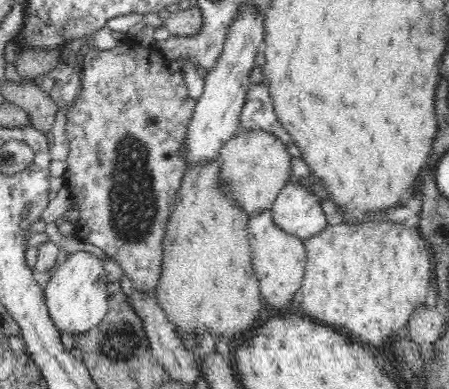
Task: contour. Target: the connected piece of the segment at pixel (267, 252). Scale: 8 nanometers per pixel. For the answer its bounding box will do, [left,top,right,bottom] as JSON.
[249,208,307,311]

